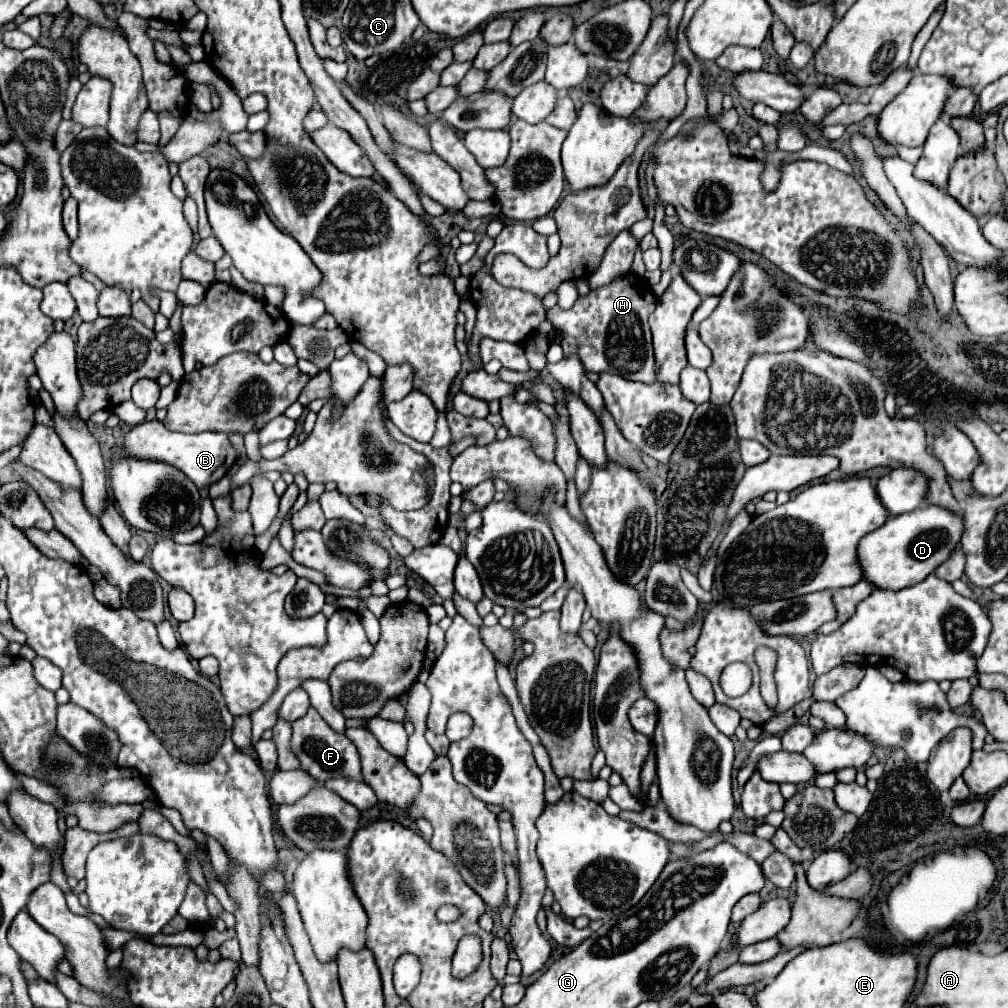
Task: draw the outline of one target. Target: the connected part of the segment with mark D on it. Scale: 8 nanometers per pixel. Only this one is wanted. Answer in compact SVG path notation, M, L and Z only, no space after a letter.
M922 505L910 513L890 517L884 527L864 535L858 543L858 565L864 569L862 579L870 581L876 589L888 591L916 585L948 559L958 539L962 537L962 531L962 519L936 505Z

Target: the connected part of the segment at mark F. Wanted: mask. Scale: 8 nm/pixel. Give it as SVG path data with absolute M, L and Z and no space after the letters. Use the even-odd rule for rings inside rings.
M310 707L308 713L292 723L292 739L290 739L290 747L296 755L296 759L302 763L302 769L306 773L310 773L314 779L318 779L320 783L334 779L334 777L350 777L354 781L364 781L362 779L362 771L360 771L360 755L354 747L354 743L344 735L344 733L336 733L322 717L320 713Z

